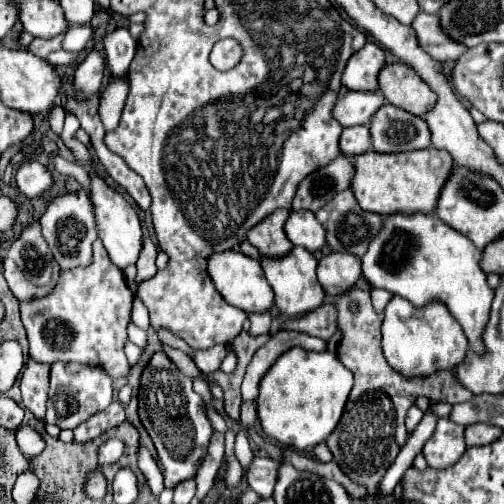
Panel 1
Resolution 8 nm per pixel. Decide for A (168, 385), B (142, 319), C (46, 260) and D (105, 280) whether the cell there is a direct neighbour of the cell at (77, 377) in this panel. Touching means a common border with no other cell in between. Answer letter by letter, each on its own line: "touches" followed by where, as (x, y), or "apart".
A: apart
B: apart
C: apart
D: touches (86, 363)

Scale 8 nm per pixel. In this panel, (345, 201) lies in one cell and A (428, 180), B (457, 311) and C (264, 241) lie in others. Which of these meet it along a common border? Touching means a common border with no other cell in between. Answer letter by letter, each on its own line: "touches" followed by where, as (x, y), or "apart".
A: touches (361, 206)
B: touches (374, 237)
C: apart

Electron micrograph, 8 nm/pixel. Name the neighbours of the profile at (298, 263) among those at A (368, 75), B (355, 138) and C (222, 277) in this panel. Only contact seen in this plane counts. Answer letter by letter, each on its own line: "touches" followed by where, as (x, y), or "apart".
A: apart
B: apart
C: touches (267, 280)

